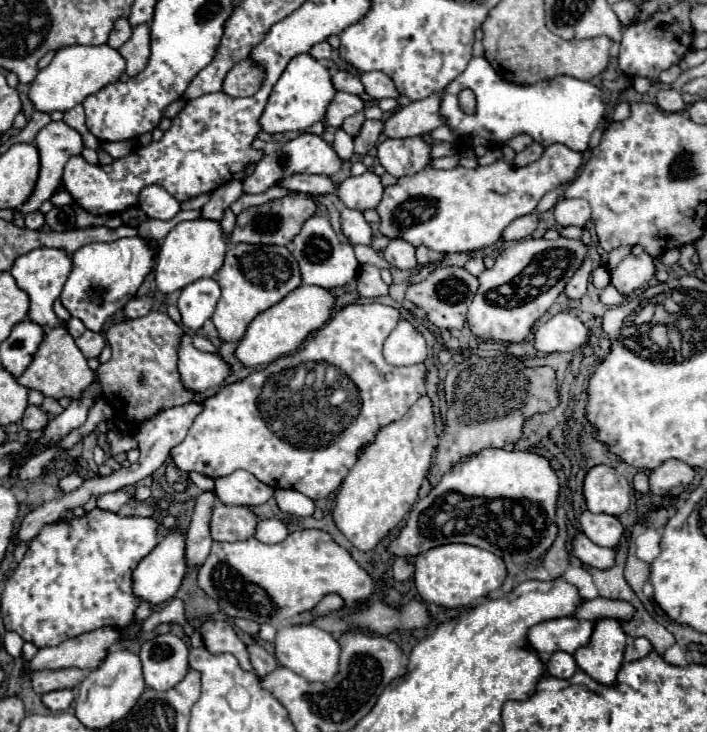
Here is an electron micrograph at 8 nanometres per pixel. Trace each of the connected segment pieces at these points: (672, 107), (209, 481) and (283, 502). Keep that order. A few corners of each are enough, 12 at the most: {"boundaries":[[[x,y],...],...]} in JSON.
{"boundaries":[[[676,89],[658,91],[658,107],[668,113],[684,109]],[[195,471],[191,481],[201,490],[214,489],[214,479]],[[276,489],[280,511],[306,517],[314,501],[294,489]]]}

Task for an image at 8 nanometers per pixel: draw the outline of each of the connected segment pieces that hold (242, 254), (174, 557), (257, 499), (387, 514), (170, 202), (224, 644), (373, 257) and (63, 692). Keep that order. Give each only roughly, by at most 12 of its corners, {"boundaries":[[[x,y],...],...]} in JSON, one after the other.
{"boundaries":[[[288,247],[226,251],[212,315],[240,341],[256,315],[302,285]],[[170,531],[138,563],[132,591],[152,607],[186,575],[184,535]],[[238,469],[216,479],[224,505],[254,507],[274,489]],[[432,399],[362,447],[338,489],[356,549],[408,515],[432,465]],[[158,185],[140,193],[140,209],[150,219],[168,221],[180,203]],[[206,621],[200,633],[210,653],[232,653],[252,671],[246,645],[226,621]],[[356,245],[360,263],[384,265],[384,261],[372,247]],[[72,689],[42,695],[50,711],[64,711],[74,701]]]}

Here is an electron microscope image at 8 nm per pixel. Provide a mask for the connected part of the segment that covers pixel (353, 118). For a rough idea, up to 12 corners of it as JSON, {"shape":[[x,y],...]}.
{"shape":[[354,113],[342,123],[348,135],[360,131],[364,113]]}

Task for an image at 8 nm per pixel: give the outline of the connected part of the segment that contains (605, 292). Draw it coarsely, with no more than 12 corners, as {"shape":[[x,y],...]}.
{"shape":[[614,285],[602,289],[600,301],[608,307],[624,303],[626,295]]}

